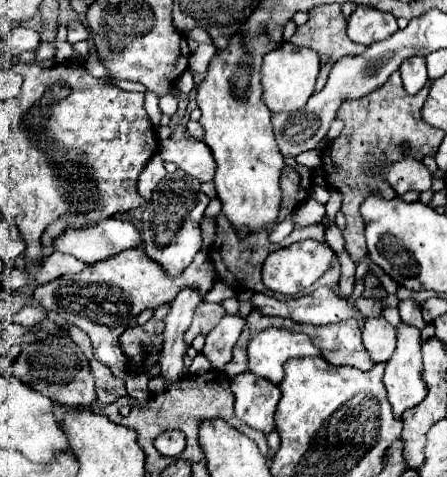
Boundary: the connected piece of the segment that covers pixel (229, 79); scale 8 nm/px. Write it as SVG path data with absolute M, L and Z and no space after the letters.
M235 33L229 39L229 47L211 59L207 77L197 89L197 105L203 113L201 125L205 129L203 141L217 163L213 183L223 205L221 213L235 229L247 227L249 233L273 225L281 209L279 177L285 167L285 159L273 137L271 111L265 103L261 103L259 83L263 55L275 47L279 45L271 43L265 33L255 37L239 37L239 33Z

